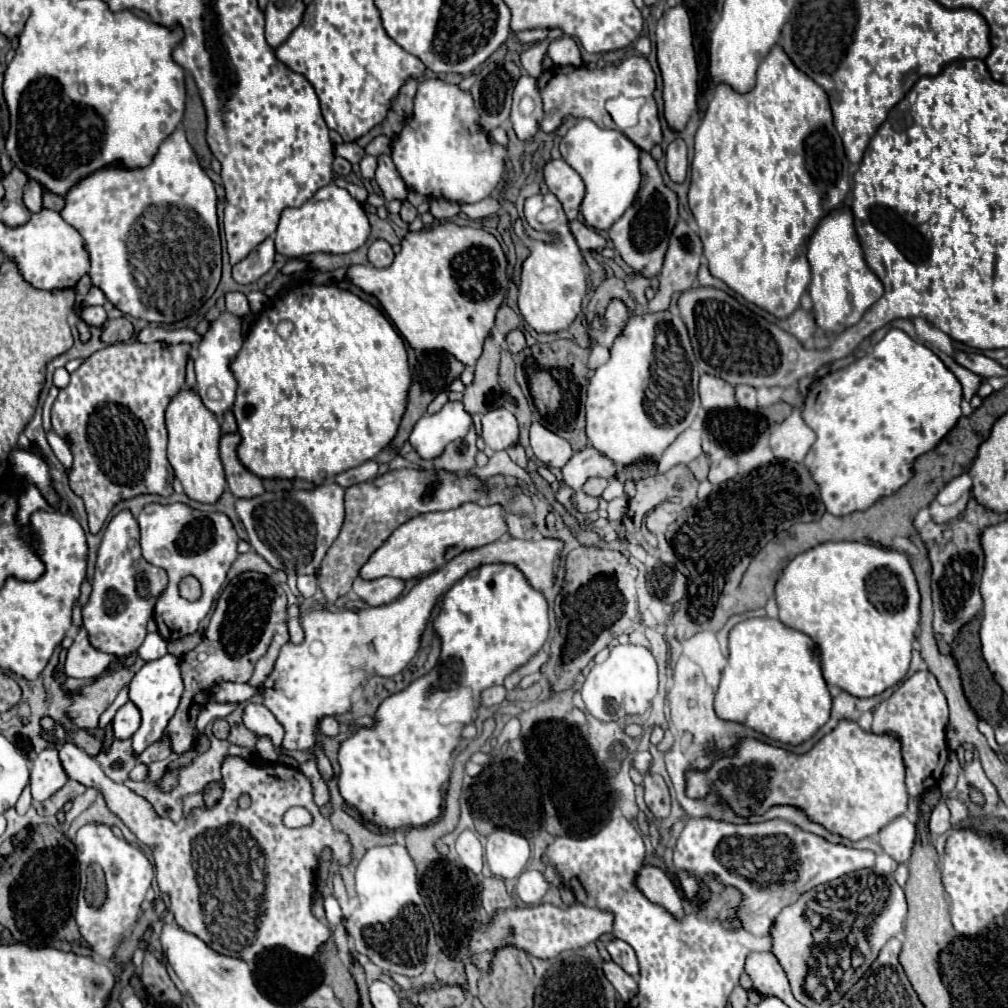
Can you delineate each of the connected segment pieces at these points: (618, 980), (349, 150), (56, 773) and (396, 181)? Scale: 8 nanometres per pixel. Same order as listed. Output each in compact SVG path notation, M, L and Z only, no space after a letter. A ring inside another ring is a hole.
M614 961L604 963L604 975L624 1001L630 1001L638 993L638 983L626 971L622 971Z
M340 143L340 145L336 145L336 155L348 159L350 163L360 161L360 153L364 153L364 149L358 147L356 143Z
M46 747L34 761L30 769L30 789L34 801L46 801L68 781L68 775L60 763L58 749Z
M380 155L378 169L376 169L376 183L382 189L382 195L386 201L404 201L408 197L408 185L396 171L396 165L390 155Z

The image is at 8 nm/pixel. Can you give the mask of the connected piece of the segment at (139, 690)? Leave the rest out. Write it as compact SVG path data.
M164 655L156 661L148 661L132 679L130 683L130 701L138 707L140 715L142 715L142 725L138 729L138 733L134 735L134 749L136 753L142 753L148 745L156 743L162 733L164 727L168 725L168 719L174 715L178 701L182 697L182 679L180 679L180 667L178 667L178 659L174 655Z

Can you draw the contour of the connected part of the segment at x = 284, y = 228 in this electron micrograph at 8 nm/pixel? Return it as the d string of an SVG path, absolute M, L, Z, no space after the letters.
M326 185L318 189L302 207L284 209L274 241L276 251L284 257L304 257L314 253L344 255L360 249L370 237L370 221L362 205L342 187Z

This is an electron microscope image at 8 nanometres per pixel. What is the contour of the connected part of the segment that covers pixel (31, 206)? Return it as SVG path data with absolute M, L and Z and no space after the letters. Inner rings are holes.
M28 183L26 187L24 187L24 205L26 205L26 209L28 211L32 211L32 213L40 213L42 211L42 199L38 197L38 193L40 193L40 187L36 187L36 183Z

